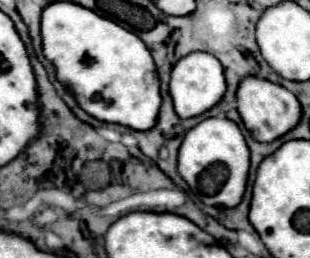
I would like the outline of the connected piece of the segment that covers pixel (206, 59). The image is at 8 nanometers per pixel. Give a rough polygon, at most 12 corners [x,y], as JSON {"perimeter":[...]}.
{"perimeter":[[210,53],[182,57],[170,73],[180,119],[196,117],[226,93]]}

